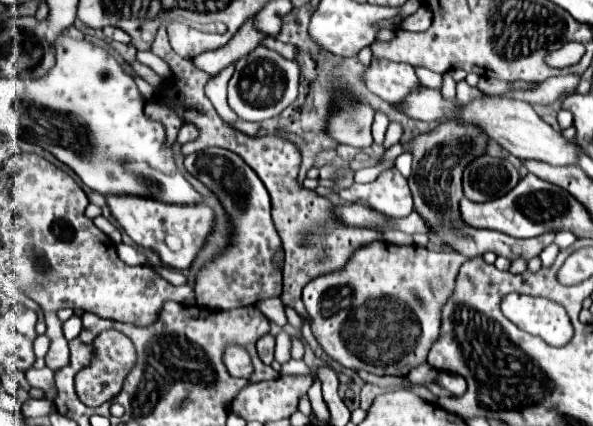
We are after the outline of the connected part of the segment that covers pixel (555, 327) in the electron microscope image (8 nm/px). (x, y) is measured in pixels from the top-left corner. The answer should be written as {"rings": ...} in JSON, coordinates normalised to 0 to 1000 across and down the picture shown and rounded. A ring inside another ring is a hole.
{"rings":[[[860,688],[847,702],[847,735],[877,772],[914,791],[927,810],[951,810],[965,796],[968,772],[954,730],[917,697]]]}

